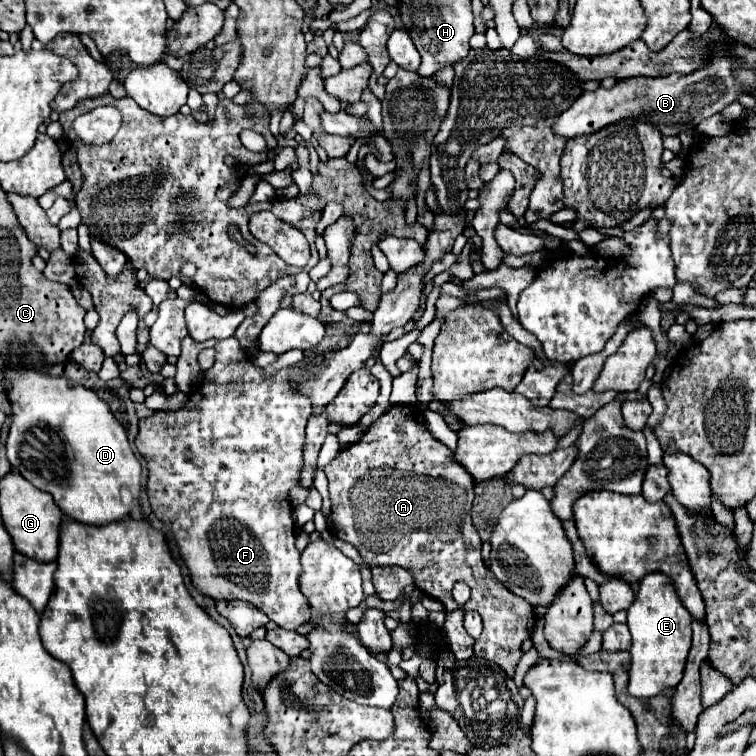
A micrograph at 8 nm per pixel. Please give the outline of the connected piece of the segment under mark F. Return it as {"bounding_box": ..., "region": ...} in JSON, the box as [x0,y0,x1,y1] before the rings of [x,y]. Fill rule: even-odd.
{"bounding_box":[135,336,311,630],"region":[[[233,336],[219,340],[215,350],[217,350],[217,358],[215,358],[213,368],[209,368],[205,372],[203,386],[189,396],[189,402],[181,410],[165,414],[165,418],[163,418],[163,412],[159,412],[159,414],[139,422],[139,434],[135,438],[135,446],[137,446],[139,454],[145,458],[147,470],[149,470],[147,484],[145,484],[147,496],[149,496],[151,508],[157,514],[157,518],[161,518],[175,534],[181,558],[185,560],[185,564],[191,572],[191,582],[199,594],[209,596],[213,600],[227,600],[227,602],[245,600],[245,602],[253,604],[257,610],[265,612],[269,616],[269,620],[273,620],[279,628],[297,630],[301,624],[305,624],[309,620],[311,612],[307,608],[307,602],[303,600],[303,594],[299,592],[299,550],[295,548],[297,528],[295,528],[295,522],[291,518],[291,504],[289,504],[287,496],[289,496],[289,490],[293,486],[297,486],[299,472],[303,468],[305,426],[307,426],[307,420],[311,416],[311,404],[309,404],[307,396],[303,396],[299,390],[291,388],[291,382],[289,382],[291,368],[281,370],[273,378],[265,378],[261,374],[261,368],[249,360],[245,350],[239,346],[239,342]]]}

